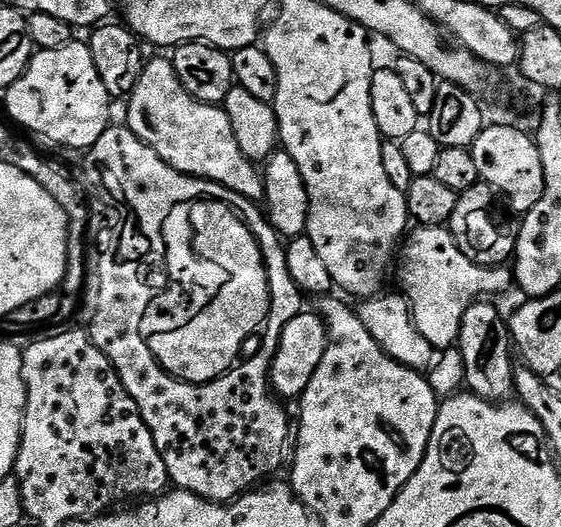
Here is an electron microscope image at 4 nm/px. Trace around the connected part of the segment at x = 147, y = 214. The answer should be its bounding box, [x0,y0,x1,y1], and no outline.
[84,127,306,503]

